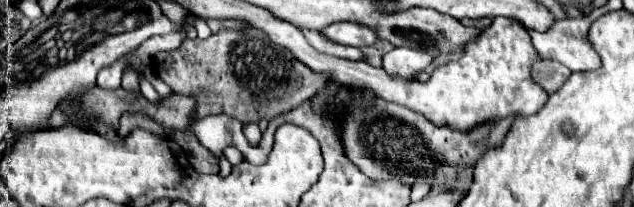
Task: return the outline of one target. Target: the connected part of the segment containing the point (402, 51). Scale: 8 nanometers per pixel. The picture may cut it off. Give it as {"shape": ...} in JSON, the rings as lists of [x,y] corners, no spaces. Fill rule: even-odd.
{"shape":[[[399,47],[383,57],[383,69],[389,75],[417,77],[436,56],[435,51],[415,51],[409,47]]]}

